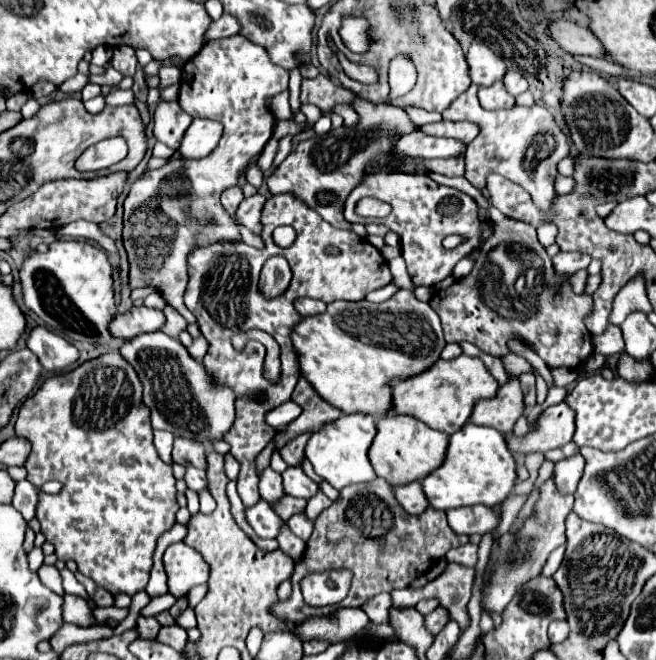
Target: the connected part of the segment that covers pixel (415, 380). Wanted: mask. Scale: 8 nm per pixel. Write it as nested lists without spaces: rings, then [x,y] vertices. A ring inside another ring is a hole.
[[[460,355],[450,361],[440,359],[440,361],[436,361],[436,365],[432,365],[432,369],[426,369],[424,373],[418,373],[416,377],[392,379],[390,389],[392,389],[390,413],[414,415],[420,421],[428,423],[430,427],[450,435],[468,421],[472,407],[478,399],[488,399],[488,397],[496,395],[498,383],[488,373],[488,369],[484,367],[484,363],[478,357]]]

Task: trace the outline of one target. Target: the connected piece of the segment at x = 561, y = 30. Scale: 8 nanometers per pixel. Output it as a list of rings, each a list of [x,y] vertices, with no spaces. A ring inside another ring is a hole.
[[[552,19],[548,23],[548,33],[564,51],[572,55],[604,57],[604,49],[600,41],[594,37],[594,33],[588,27],[580,27],[566,19]]]

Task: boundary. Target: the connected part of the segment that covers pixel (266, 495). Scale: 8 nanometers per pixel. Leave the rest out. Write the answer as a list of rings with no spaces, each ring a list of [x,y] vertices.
[[[270,467],[260,475],[260,497],[264,501],[268,501],[270,505],[276,505],[276,501],[280,501],[280,497],[284,497],[284,485],[282,485],[282,477],[280,473],[272,471]]]

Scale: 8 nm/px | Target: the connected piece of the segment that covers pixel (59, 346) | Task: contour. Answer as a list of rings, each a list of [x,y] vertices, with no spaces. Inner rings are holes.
[[[34,327],[26,339],[26,347],[36,353],[46,371],[62,371],[78,359],[78,349],[46,327]]]

